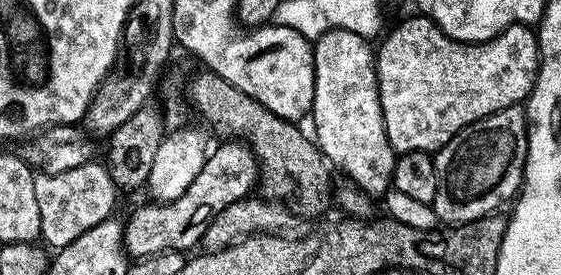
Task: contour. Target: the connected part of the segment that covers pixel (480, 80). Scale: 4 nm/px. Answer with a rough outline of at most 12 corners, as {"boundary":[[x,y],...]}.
{"boundary":[[404,20],[376,47],[394,152],[521,104],[538,36],[457,43]]}

